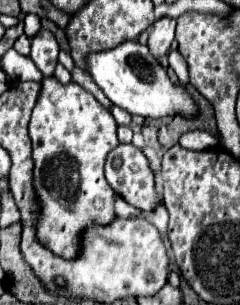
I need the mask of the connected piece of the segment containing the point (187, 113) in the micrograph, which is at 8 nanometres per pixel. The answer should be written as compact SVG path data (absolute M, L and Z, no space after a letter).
M126 42L112 50L90 54L86 60L86 70L92 74L94 82L102 88L108 100L130 114L138 114L142 118L164 118L174 114L182 118L196 118L200 114L198 104L186 92L186 86L174 84L160 62L150 54L148 46L138 42Z

